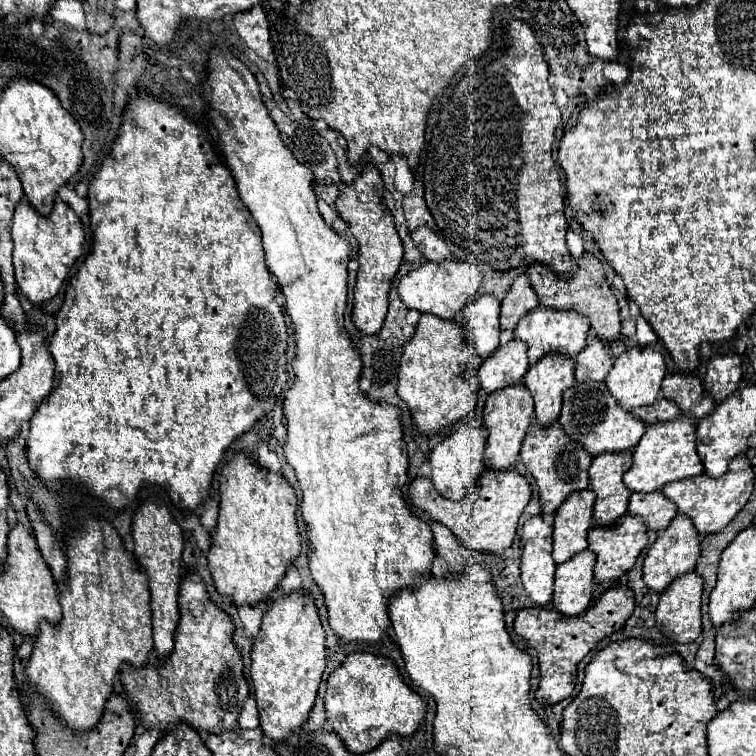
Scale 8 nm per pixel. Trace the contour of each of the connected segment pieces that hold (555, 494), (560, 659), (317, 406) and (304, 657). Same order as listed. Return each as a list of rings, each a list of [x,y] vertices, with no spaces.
[[[559,422],[545,426],[545,428],[541,428],[537,424],[531,426],[525,440],[523,440],[519,456],[537,482],[541,514],[545,514],[545,516],[553,516],[555,508],[561,506],[569,494],[585,490],[589,486],[587,468],[593,458],[583,450],[581,444],[575,444],[571,438],[565,436]]]
[[[615,586],[601,594],[597,602],[589,606],[589,610],[577,618],[561,616],[557,610],[543,610],[543,608],[529,608],[521,610],[515,618],[515,634],[525,638],[527,646],[537,652],[539,658],[539,670],[541,670],[541,682],[535,692],[535,700],[553,706],[567,696],[571,696],[575,688],[575,674],[577,664],[583,660],[583,656],[589,654],[589,650],[603,638],[611,636],[619,628],[625,626],[627,618],[633,614],[635,600],[633,592],[627,586]]]
[[[213,50],[209,54],[209,82],[203,86],[203,94],[205,94],[205,100],[209,100],[209,104],[211,104],[211,114],[209,116],[213,118],[213,124],[219,130],[219,136],[221,136],[221,142],[223,142],[223,152],[227,156],[227,166],[231,168],[233,176],[235,176],[241,200],[249,208],[249,212],[255,218],[257,226],[261,228],[267,268],[273,272],[273,276],[277,278],[277,282],[279,282],[279,286],[281,286],[281,290],[283,290],[283,294],[287,298],[285,310],[287,310],[287,314],[289,314],[289,318],[293,322],[293,328],[295,328],[297,358],[293,362],[293,370],[295,370],[297,380],[287,390],[285,402],[283,402],[285,420],[287,420],[287,432],[289,432],[287,434],[287,442],[285,442],[285,458],[293,466],[293,470],[297,474],[297,480],[299,480],[301,494],[303,494],[301,512],[303,512],[303,520],[307,524],[307,540],[311,544],[311,550],[309,550],[309,570],[311,570],[313,580],[317,582],[319,590],[325,596],[325,606],[327,606],[327,614],[329,614],[329,626],[337,634],[339,642],[341,644],[347,644],[347,642],[379,644],[383,638],[387,638],[387,628],[391,624],[391,620],[389,620],[389,602],[391,602],[393,594],[397,594],[399,590],[405,590],[405,588],[419,586],[419,584],[425,582],[425,578],[431,576],[431,564],[433,564],[433,558],[435,558],[435,548],[433,548],[433,532],[431,532],[429,524],[409,512],[409,508],[405,506],[403,494],[401,494],[401,488],[407,484],[407,452],[405,452],[403,432],[401,432],[401,424],[399,424],[399,408],[389,406],[389,404],[369,402],[363,396],[363,392],[359,390],[361,358],[359,358],[357,350],[351,346],[349,334],[347,334],[347,330],[343,326],[343,312],[345,312],[345,306],[347,306],[347,262],[349,262],[351,246],[345,240],[345,236],[337,234],[321,218],[321,214],[317,210],[317,198],[315,198],[315,192],[313,192],[313,186],[311,186],[313,174],[311,174],[311,170],[307,166],[303,166],[303,164],[299,164],[295,160],[295,156],[291,154],[289,148],[283,146],[283,142],[279,138],[279,130],[277,130],[275,122],[271,120],[271,116],[269,116],[263,100],[261,100],[257,80],[249,72],[249,68],[241,60],[237,60],[235,56],[227,54],[227,52],[221,52],[221,50]]]
[[[291,592],[283,598],[273,600],[273,604],[269,606],[269,610],[263,616],[259,636],[253,642],[251,658],[253,658],[253,662],[251,662],[249,674],[251,674],[251,682],[253,682],[257,708],[259,708],[261,730],[267,738],[271,738],[275,742],[285,742],[293,734],[293,730],[301,728],[307,722],[309,712],[315,706],[315,698],[317,698],[323,670],[327,666],[325,664],[325,632],[323,632],[319,616],[317,616],[315,602],[309,594]]]

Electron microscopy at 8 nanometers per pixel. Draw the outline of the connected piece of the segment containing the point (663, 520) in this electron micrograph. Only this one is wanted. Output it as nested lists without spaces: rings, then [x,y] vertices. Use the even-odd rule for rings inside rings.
[[[633,492],[627,512],[631,516],[641,516],[647,528],[655,532],[665,530],[671,524],[671,520],[677,516],[677,508],[661,492],[651,492],[649,496],[641,496]]]

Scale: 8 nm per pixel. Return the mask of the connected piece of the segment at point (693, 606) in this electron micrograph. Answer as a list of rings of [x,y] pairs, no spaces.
[[[695,572],[677,578],[663,594],[655,612],[655,624],[677,644],[691,644],[701,634],[703,580]]]

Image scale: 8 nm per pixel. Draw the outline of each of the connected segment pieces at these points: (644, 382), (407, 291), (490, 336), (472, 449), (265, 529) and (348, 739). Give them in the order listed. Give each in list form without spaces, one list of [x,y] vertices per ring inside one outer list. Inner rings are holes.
[[[651,344],[645,348],[629,348],[621,356],[615,358],[615,364],[605,378],[605,386],[613,394],[613,398],[619,402],[623,410],[631,410],[637,406],[653,404],[661,396],[661,380],[665,376],[665,362],[661,354],[659,344]]]
[[[445,260],[441,264],[425,262],[421,268],[411,270],[399,282],[399,298],[409,310],[417,310],[421,314],[435,314],[445,320],[453,320],[469,302],[477,298],[477,290],[481,286],[481,272],[469,262]]]
[[[479,296],[464,309],[467,330],[481,358],[487,358],[499,348],[499,306],[493,296]]]
[[[457,424],[449,436],[445,436],[443,442],[439,442],[429,456],[431,464],[431,478],[435,484],[435,490],[449,498],[449,500],[461,500],[469,488],[474,487],[480,474],[485,470],[483,464],[483,450],[485,450],[485,440],[487,440],[487,430],[485,428],[475,428],[471,424]]]
[[[237,454],[219,476],[219,496],[219,520],[215,532],[211,534],[211,550],[207,556],[215,588],[233,606],[259,606],[269,602],[289,566],[295,564],[301,554],[301,538],[295,516],[297,494],[283,476],[261,470],[247,454]]]
[[[357,652],[327,678],[325,710],[333,732],[353,754],[365,754],[377,748],[389,734],[413,736],[425,718],[425,700],[413,692],[399,676],[389,658]]]

